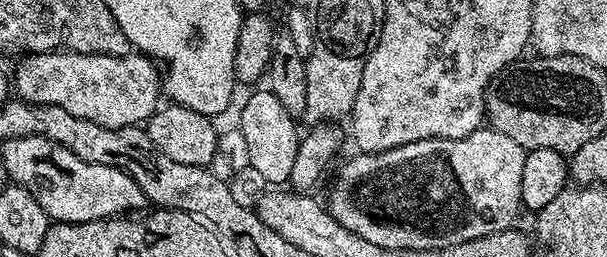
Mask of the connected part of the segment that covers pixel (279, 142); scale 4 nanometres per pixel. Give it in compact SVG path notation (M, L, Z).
M257 88L253 95L245 102L245 107L241 110L241 122L239 129L243 132L243 137L247 140L247 156L251 170L261 178L273 182L269 184L288 183L291 176L291 168L295 164L297 155L297 144L299 133L297 134L298 123L275 100L275 96L268 88Z

